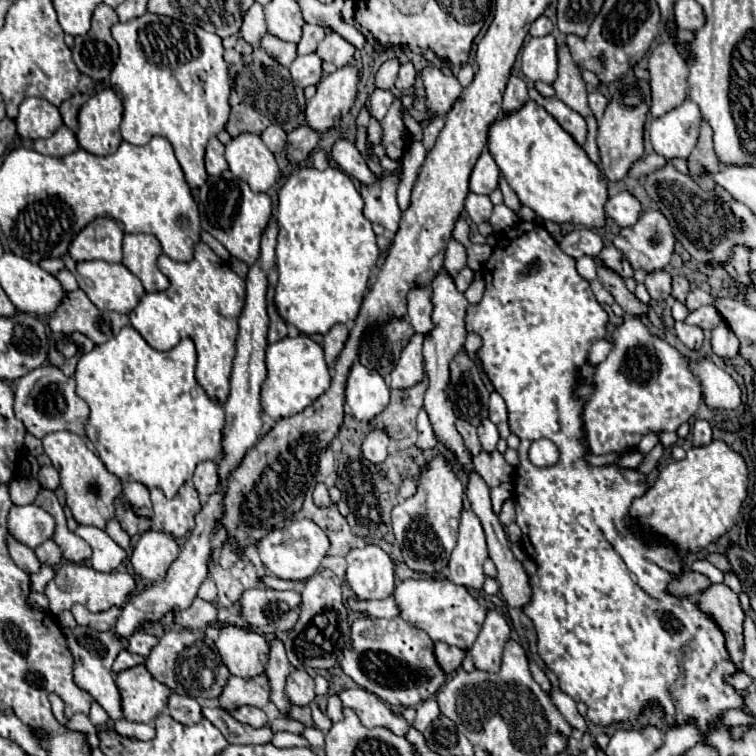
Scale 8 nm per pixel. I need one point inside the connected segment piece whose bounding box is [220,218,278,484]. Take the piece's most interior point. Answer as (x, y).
(243, 424)

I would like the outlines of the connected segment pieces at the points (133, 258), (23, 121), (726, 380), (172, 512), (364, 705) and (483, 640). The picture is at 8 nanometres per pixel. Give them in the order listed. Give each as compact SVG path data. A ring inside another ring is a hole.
M126 234L122 264L140 278L146 292L160 292L170 286L166 276L158 270L156 260L162 246L154 234Z
M26 98L16 116L16 128L22 138L50 138L62 126L56 106L44 98Z
M694 360L690 368L694 368L694 374L700 378L704 400L710 408L732 410L740 404L740 388L730 374L726 374L714 364L698 364Z
M184 484L178 490L178 496L172 500L168 500L160 488L152 488L150 498L152 498L152 528L164 530L174 538L182 538L194 528L194 516L202 508L198 492L194 492L194 486Z
M364 688L342 690L340 700L342 700L342 704L346 708L352 708L358 714L360 722L366 724L368 728L386 726L398 736L404 736L408 732L408 728L410 728L404 718L394 716L394 712L376 694L364 690Z
M488 610L486 622L472 644L470 652L474 656L474 666L482 670L496 672L500 668L502 648L510 638L510 624L498 610Z

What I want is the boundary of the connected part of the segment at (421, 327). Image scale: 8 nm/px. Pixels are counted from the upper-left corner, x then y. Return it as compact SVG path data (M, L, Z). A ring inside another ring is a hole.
M430 286L412 290L408 294L408 318L416 332L426 334L426 332L430 332L430 328L434 328L434 324L430 320L430 312L432 312Z

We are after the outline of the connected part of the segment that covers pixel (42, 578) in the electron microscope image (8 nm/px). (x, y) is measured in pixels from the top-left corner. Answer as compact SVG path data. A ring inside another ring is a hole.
M42 566L36 574L32 574L32 588L36 592L44 592L46 584L54 578L54 570L50 566Z

